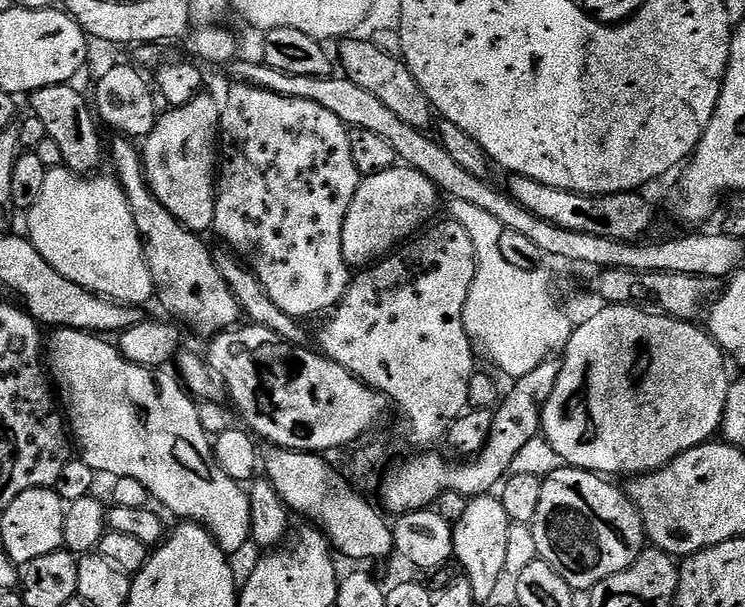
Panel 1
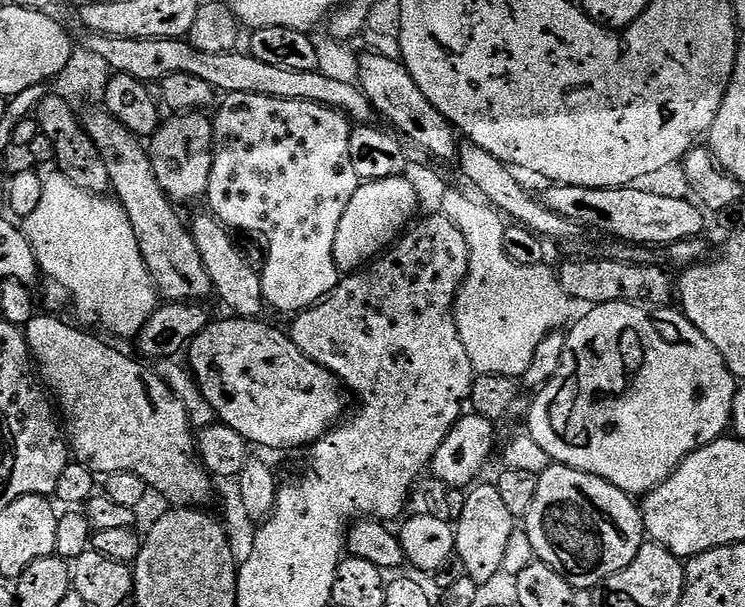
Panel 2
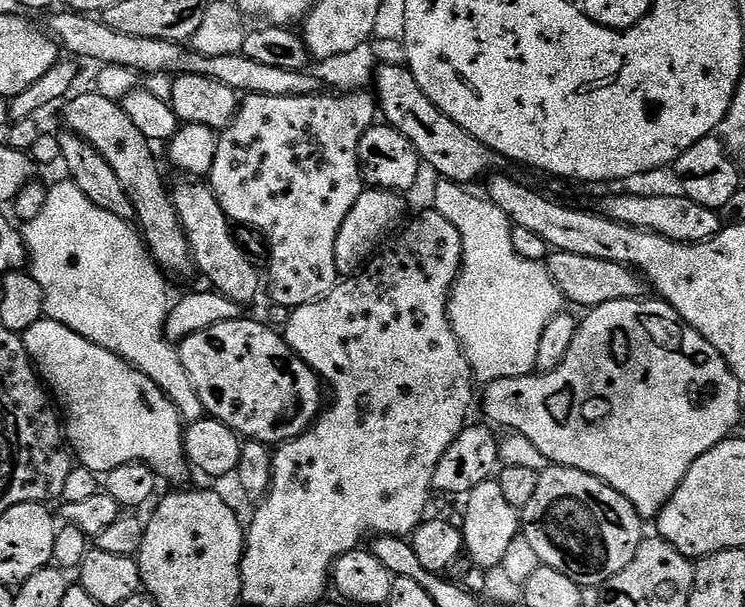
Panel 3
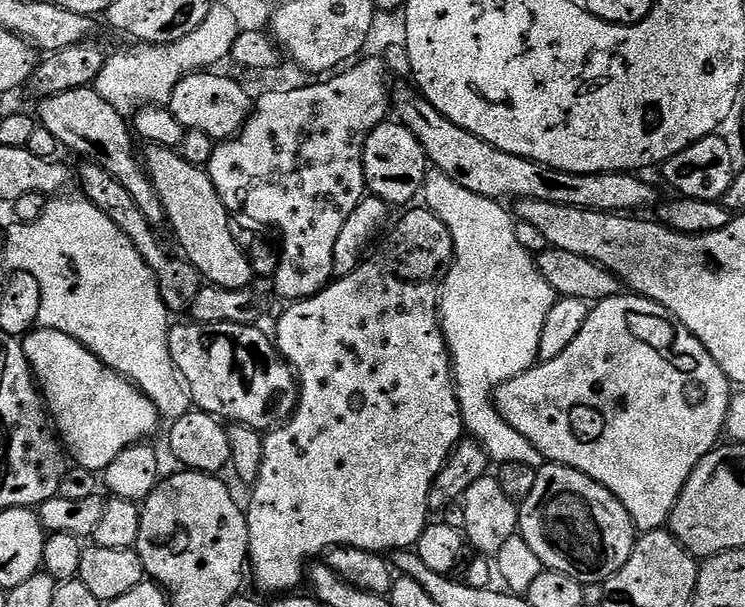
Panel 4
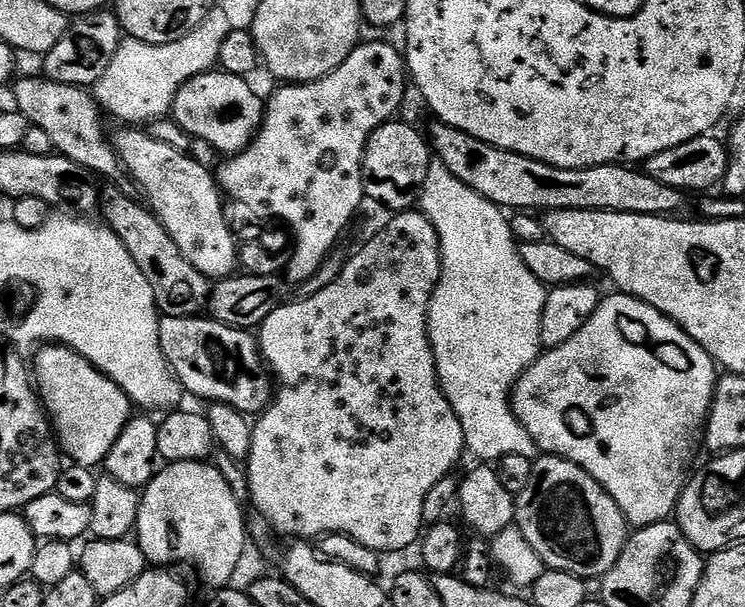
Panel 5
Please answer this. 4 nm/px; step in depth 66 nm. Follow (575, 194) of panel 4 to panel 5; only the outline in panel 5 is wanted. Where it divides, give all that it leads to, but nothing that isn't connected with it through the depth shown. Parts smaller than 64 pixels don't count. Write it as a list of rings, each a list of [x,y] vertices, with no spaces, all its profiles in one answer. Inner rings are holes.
[[[436,122],[433,125],[430,147],[435,159],[441,160],[458,182],[466,182],[470,190],[478,190],[482,198],[505,210],[553,212],[569,208],[672,216],[679,213],[676,211],[686,200],[685,193],[674,186],[666,186],[666,182],[658,182],[632,166],[618,163],[597,168],[559,168],[517,152],[495,148],[491,140],[474,138],[474,134],[466,134],[466,130],[458,130],[449,124]]]

